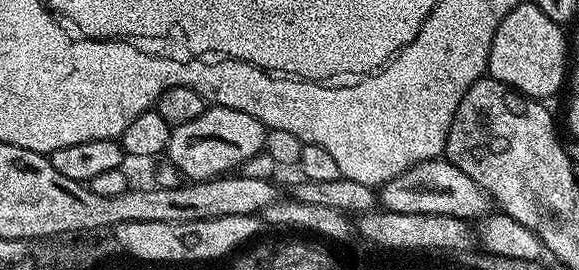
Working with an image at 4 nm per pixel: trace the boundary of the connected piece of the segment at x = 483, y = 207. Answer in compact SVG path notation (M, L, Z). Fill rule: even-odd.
M446 158L426 160L417 166L407 168L400 176L382 185L377 192L382 207L389 212L401 214L445 214L456 216L468 222L483 218L492 211L493 201L487 193Z

